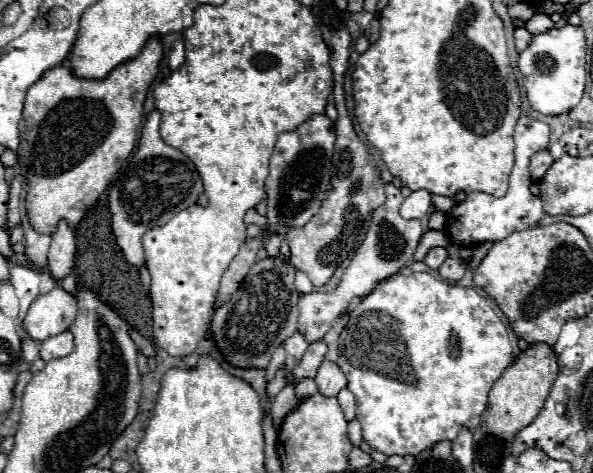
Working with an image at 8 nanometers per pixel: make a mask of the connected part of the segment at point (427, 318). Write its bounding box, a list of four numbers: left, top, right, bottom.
[338,273,514,455]

